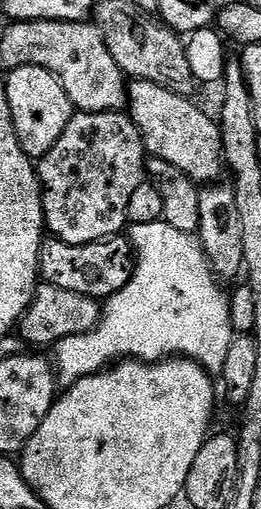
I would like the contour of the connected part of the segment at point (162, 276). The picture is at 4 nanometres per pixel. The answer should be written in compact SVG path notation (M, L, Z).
M166 221L157 223L136 223L130 228L129 238L135 245L137 258L135 260L135 275L129 281L129 285L125 285L125 289L121 289L117 294L112 295L110 299L106 300L105 310L102 312L99 323L84 335L70 335L65 337L59 343L54 344L53 354L54 362L57 364L57 371L60 376L63 375L67 381L74 381L76 379L84 379L90 375L96 375L97 372L110 368L112 365L126 361L128 359L138 359L144 363L154 363L156 361L166 361L172 357L186 357L194 359L198 363L202 363L208 371L212 373L222 372L225 365L225 359L229 353L229 345L233 338L233 328L231 326L231 304L229 302L228 292L223 292L219 285L220 280L212 272L210 263L205 256L200 240L194 234L175 229L173 225L169 225Z

